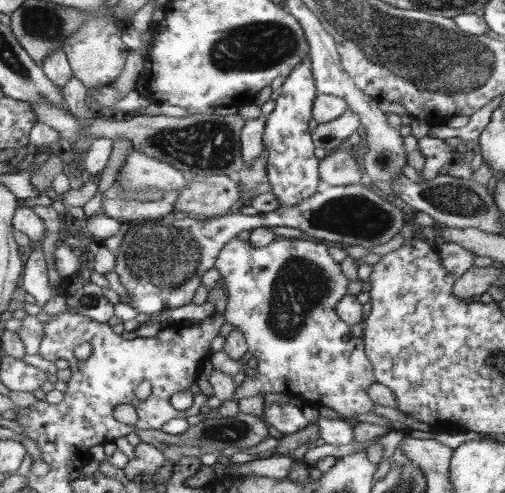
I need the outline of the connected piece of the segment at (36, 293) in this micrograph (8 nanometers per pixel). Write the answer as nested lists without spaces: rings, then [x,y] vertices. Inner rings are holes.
[[[42,240],[34,241],[30,246],[31,253],[28,262],[24,264],[24,272],[22,272],[22,288],[36,299],[36,305],[44,307],[44,305],[47,306],[52,295],[64,295],[61,289],[50,286],[48,282],[47,264],[41,243]]]

